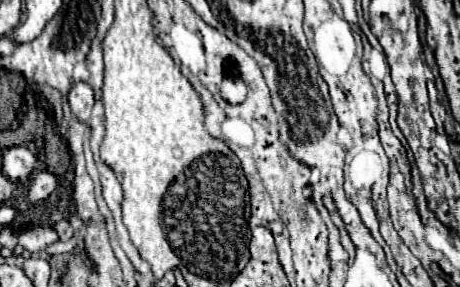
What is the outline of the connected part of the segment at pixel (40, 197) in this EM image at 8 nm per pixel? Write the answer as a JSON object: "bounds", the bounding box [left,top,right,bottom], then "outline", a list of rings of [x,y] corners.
{"bounds":[28,170,56,204],"outline":[[[42,170],[34,176],[34,182],[28,192],[28,200],[32,204],[40,204],[40,202],[44,202],[44,198],[48,198],[48,194],[54,192],[54,188],[56,188],[56,178],[50,172]]]}

